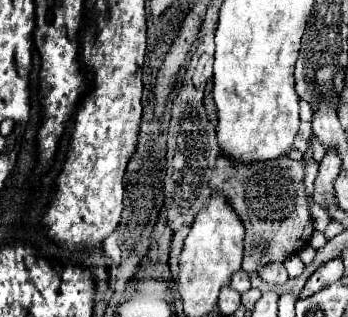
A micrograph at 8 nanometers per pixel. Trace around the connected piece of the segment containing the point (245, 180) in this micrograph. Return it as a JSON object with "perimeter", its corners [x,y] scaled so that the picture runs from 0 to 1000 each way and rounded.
{"perimeter":[[[629,486],[618,530],[612,530],[612,562],[601,574],[612,606],[641,606],[675,669],[687,675],[698,713],[704,713],[704,814],[698,814],[698,852],[733,858],[756,833],[773,826],[813,826],[825,808],[859,795],[894,751],[899,738],[899,694],[888,675],[888,644],[876,625],[871,599],[871,511],[836,505],[830,492],[807,492],[796,505],[761,505],[761,511],[721,511],[698,517],[681,505],[664,505],[641,486]]]}

